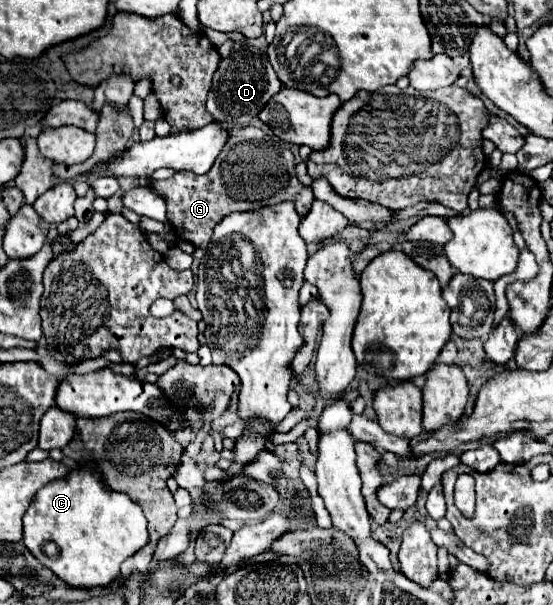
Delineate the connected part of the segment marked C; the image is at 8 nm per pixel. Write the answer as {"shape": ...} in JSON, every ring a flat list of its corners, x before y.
{"shape":[[88,467,74,469,62,481,50,481,46,487,42,487,42,491,38,491,38,499,34,499,24,515,22,543,44,567,76,589,92,589,112,583,120,575,122,561,140,551,148,541,146,517,142,515,142,509,136,503,130,503,126,495,106,491,106,487,98,483,98,475,94,475,94,471]]}

